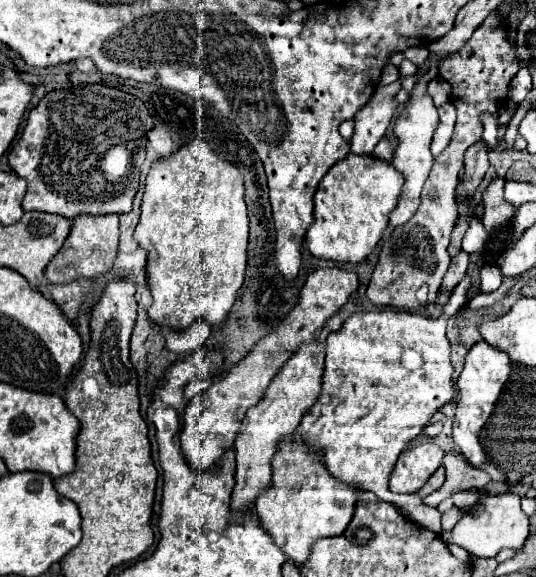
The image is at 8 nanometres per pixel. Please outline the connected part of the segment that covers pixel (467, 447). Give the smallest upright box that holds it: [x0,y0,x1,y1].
[452,342,511,466]

